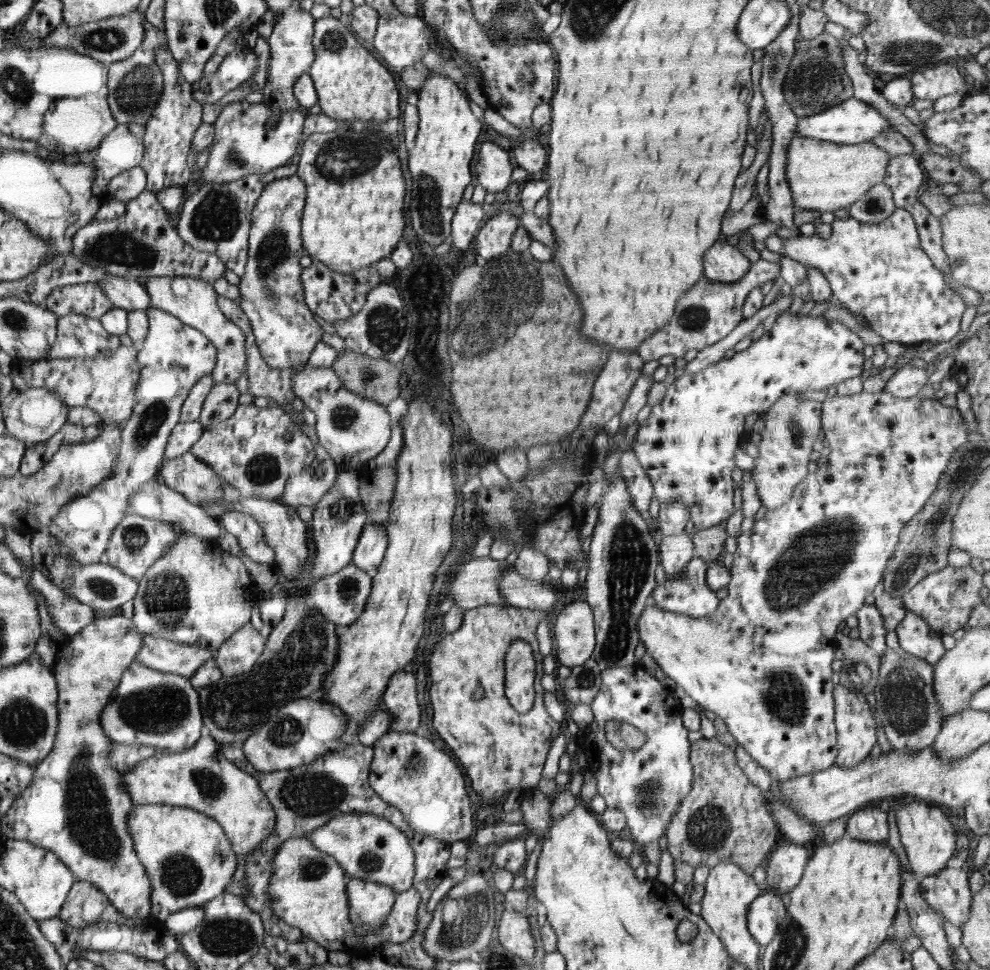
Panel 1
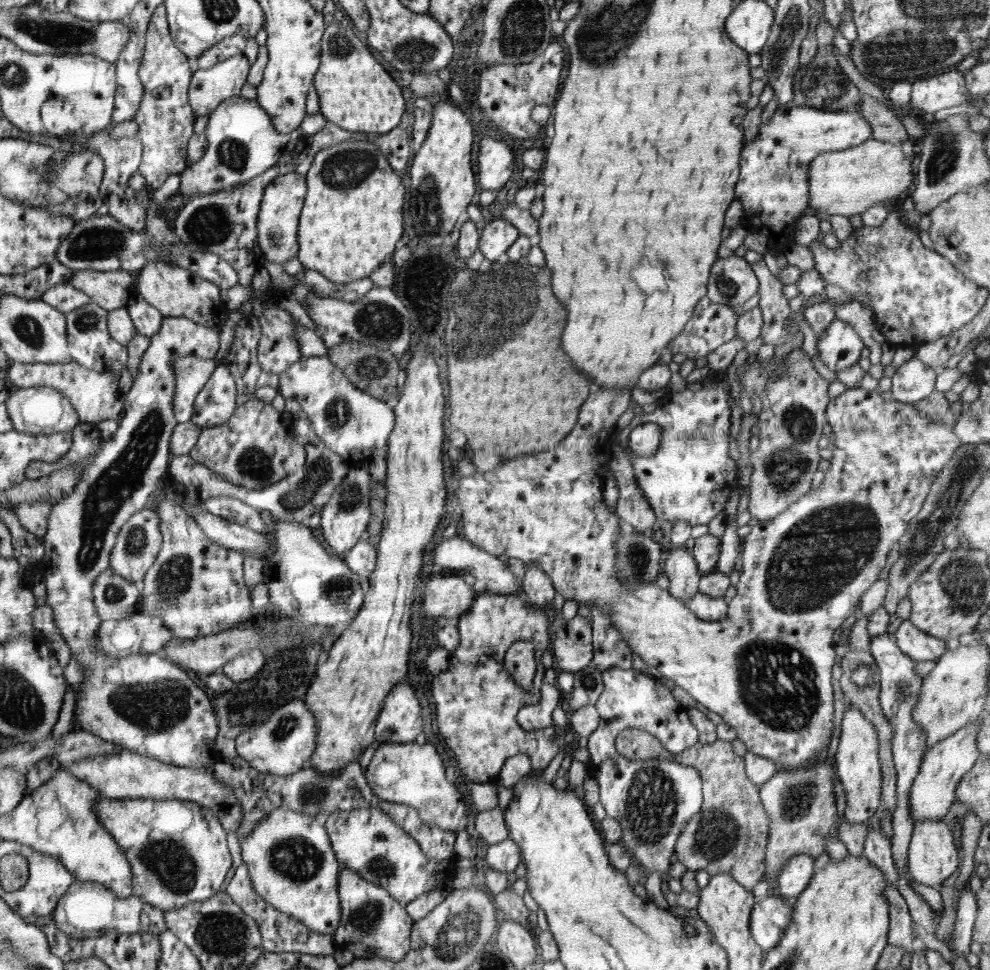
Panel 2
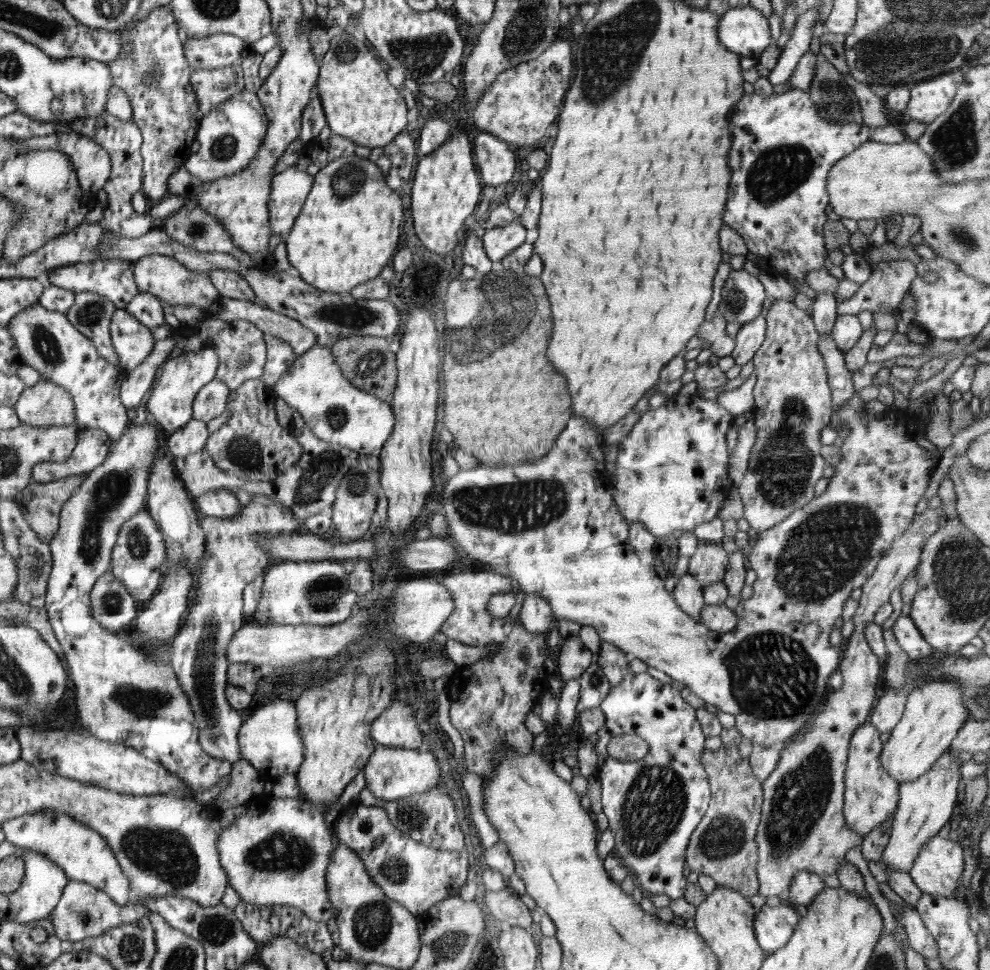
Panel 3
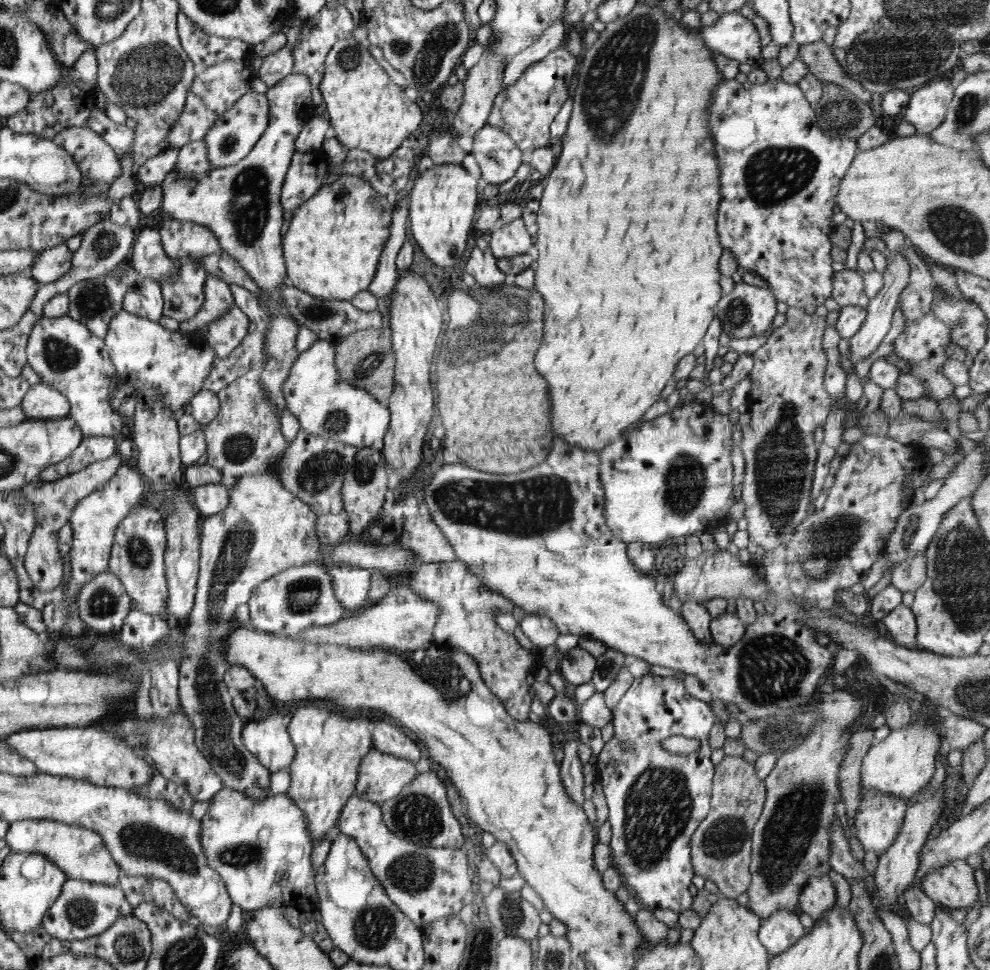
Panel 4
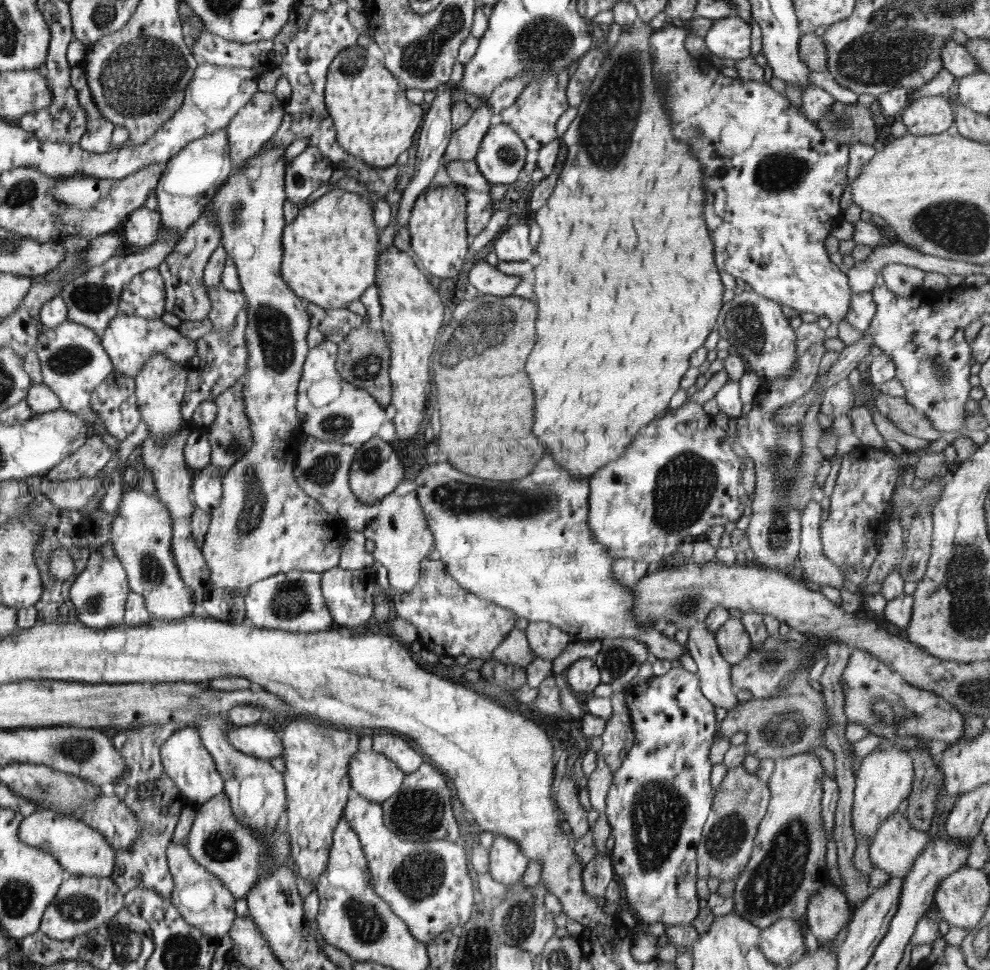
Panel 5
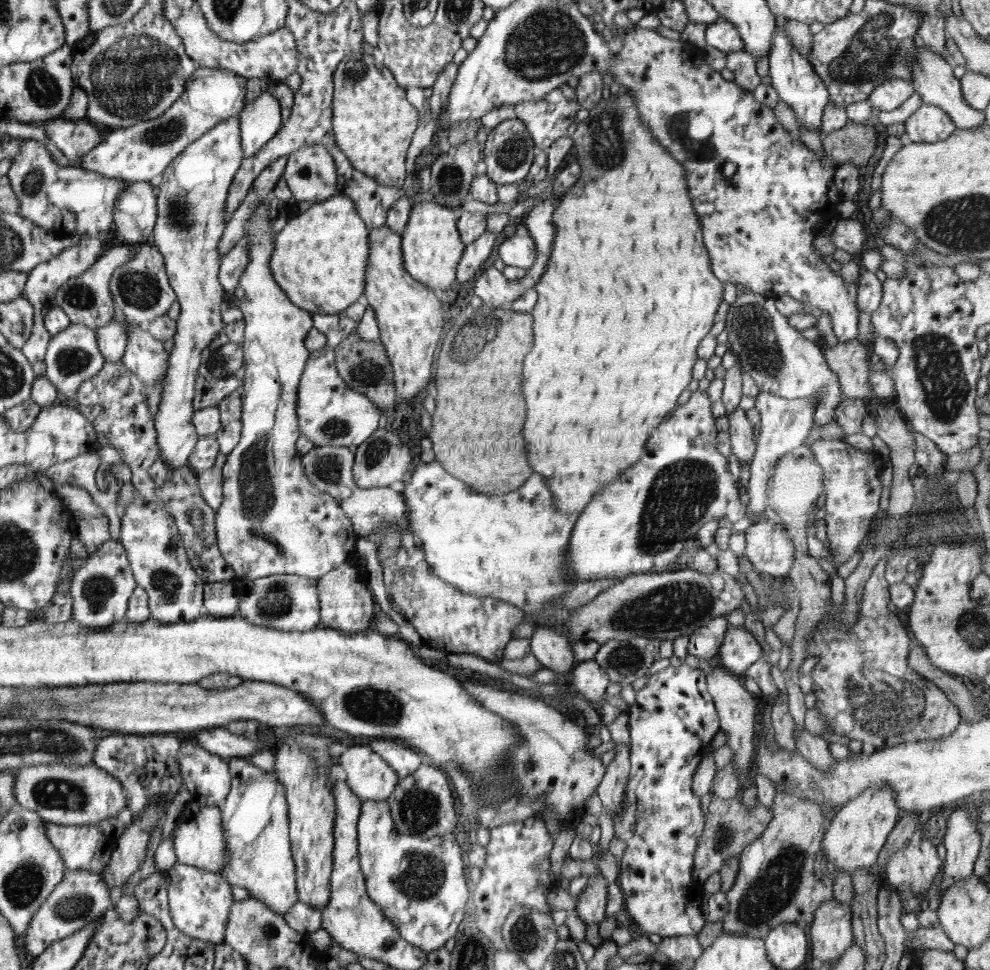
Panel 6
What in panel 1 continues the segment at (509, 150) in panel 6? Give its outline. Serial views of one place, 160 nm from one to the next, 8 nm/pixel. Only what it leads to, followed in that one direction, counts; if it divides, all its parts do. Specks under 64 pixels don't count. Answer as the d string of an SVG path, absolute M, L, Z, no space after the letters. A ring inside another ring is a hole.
M486 141L478 152L476 180L486 192L502 192L511 184L513 163L506 149L492 141Z

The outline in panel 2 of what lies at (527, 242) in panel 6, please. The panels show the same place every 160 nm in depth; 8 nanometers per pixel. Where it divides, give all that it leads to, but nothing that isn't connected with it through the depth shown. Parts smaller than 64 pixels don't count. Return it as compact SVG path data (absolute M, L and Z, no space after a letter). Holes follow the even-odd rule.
M502 218L488 223L490 224L480 231L479 248L484 259L492 263L499 262L506 257L508 248L520 238L520 231Z

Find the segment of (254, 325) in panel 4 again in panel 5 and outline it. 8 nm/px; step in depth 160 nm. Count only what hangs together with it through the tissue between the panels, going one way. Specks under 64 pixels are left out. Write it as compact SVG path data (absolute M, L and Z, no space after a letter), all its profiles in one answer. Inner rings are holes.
M246 307L237 316L235 325L227 334L206 333L196 341L198 351L187 367L187 390L183 396L183 419L189 421L196 407L203 401L214 402L215 398L239 378L246 374L248 352L246 352L245 330L248 326L248 313Z

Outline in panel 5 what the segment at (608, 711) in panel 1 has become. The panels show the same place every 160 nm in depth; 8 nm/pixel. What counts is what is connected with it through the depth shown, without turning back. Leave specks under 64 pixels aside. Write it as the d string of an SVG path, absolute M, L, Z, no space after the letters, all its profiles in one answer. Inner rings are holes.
M675 664L666 674L661 676L652 676L645 683L634 686L625 690L624 702L629 712L632 729L634 732L634 744L631 750L626 754L626 758L622 760L620 768L613 773L613 779L606 795L606 816L611 829L611 836L614 838L615 845L610 852L611 861L619 876L618 880L624 886L626 898L635 912L635 916L642 924L652 924L655 922L663 922L667 927L678 925L692 925L691 922L698 916L701 909L698 905L699 898L696 895L697 876L697 848L700 840L702 840L702 832L711 811L713 796L715 791L710 785L710 773L712 772L712 764L708 760L710 749L716 732L716 713L715 707L702 695L699 686L699 676L693 674L682 666Z

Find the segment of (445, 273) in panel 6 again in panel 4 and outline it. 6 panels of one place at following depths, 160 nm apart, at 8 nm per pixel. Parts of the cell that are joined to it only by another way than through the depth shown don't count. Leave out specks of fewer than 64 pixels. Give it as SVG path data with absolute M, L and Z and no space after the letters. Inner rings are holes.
M446 163L434 165L433 168L426 168L416 178L414 186L411 190L411 198L409 202L409 226L412 230L412 236L416 239L416 243L430 261L434 262L440 268L450 268L456 262L461 261L464 256L464 251L469 245L468 234L472 229L474 222L475 211L480 199L478 198L478 190L476 186L481 181L477 177L472 176L464 165L454 163Z

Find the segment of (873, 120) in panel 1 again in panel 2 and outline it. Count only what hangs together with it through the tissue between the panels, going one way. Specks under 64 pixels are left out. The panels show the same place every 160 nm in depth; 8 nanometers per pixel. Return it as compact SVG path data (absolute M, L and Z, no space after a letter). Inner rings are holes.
M793 100L778 106L770 121L761 123L754 140L745 143L740 157L740 178L735 186L735 198L740 199L742 214L748 218L749 232L763 234L768 238L769 250L785 254L790 245L796 245L795 235L803 216L803 210L809 206L807 170L811 160L821 152L841 151L852 148L872 138L870 123L860 111L828 111L812 106L795 104Z

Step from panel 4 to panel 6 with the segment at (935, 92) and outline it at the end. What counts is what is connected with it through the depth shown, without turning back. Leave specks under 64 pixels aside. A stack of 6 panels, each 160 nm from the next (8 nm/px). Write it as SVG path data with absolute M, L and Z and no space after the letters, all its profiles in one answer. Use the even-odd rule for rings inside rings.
M922 103L905 121L905 139L915 143L944 140L956 130L947 112L940 107Z

